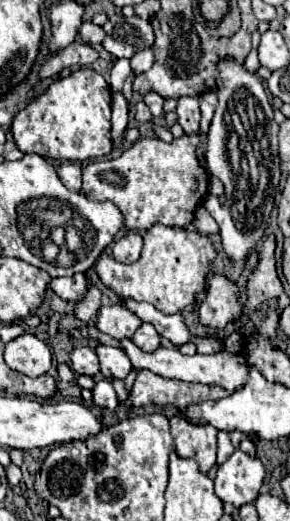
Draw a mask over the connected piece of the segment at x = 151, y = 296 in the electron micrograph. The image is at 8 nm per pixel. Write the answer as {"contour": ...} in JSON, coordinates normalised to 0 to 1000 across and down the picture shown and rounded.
{"contour":[[[541,428],[514,443],[500,443],[493,486],[472,505],[424,509],[390,493],[341,493],[328,505],[328,520],[341,536],[403,566],[521,582],[555,601],[597,605],[659,593],[659,585],[672,582],[672,566],[714,555],[714,528],[728,524],[741,493],[748,482],[721,455],[679,443],[603,440]]]}

